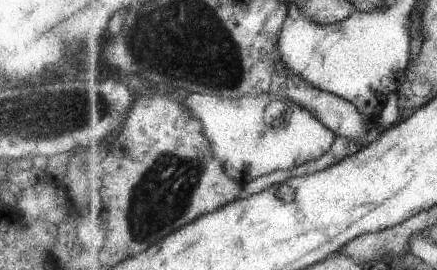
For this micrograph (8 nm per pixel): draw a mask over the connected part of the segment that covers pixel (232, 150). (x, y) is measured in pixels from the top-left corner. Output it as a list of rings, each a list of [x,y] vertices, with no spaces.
[[[203,93],[191,94],[191,98],[187,98],[186,107],[197,115],[205,123],[205,132],[213,142],[213,150],[218,159],[224,162],[226,171],[242,184],[253,182],[265,175],[276,173],[277,171],[290,171],[297,166],[303,166],[311,160],[321,158],[323,154],[327,154],[331,150],[331,146],[337,140],[336,131],[330,129],[318,116],[315,116],[307,107],[302,104],[295,103],[291,108],[293,115],[290,119],[288,127],[281,129],[267,126],[265,124],[265,107],[273,100],[283,100],[290,104],[291,100],[284,97],[277,97],[265,93],[259,96],[242,96],[237,98],[229,98],[215,95],[206,95]]]

